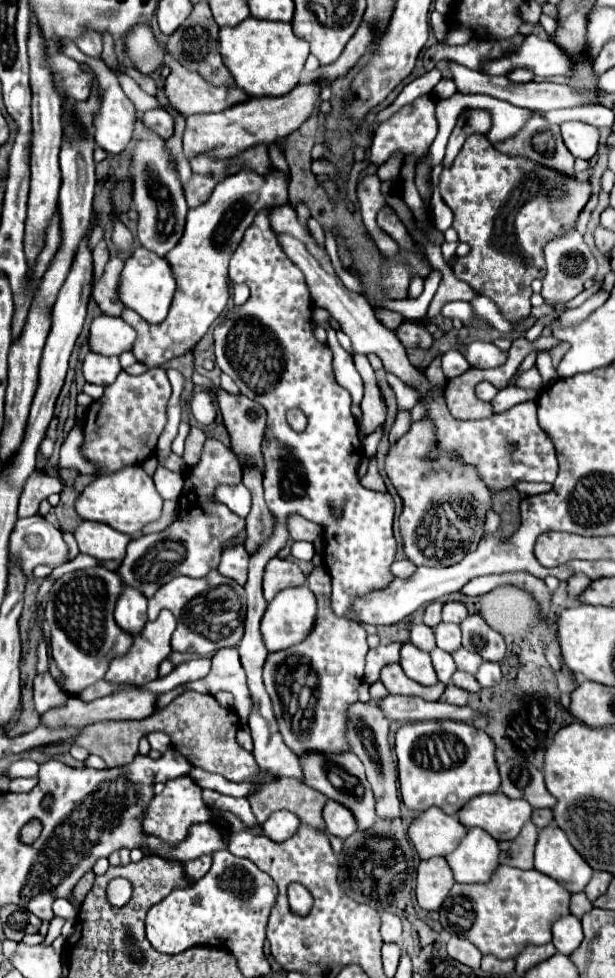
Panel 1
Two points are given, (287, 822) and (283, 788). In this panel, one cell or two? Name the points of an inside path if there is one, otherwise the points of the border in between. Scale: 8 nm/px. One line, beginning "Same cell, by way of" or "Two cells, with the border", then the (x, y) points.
Two cells, with the border (261, 824), (264, 824), (272, 813), (281, 810), (294, 813), (301, 822)

